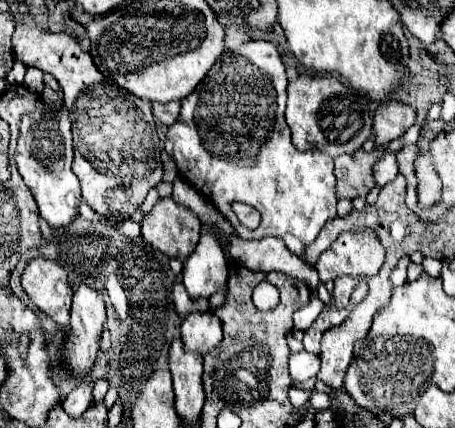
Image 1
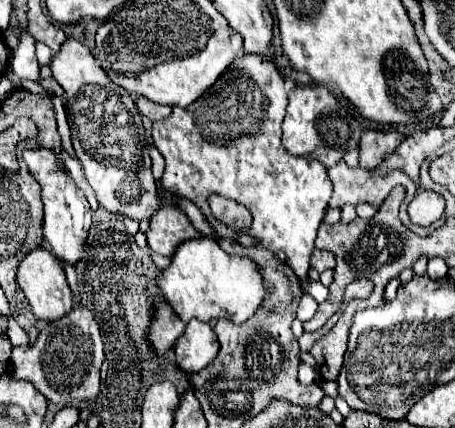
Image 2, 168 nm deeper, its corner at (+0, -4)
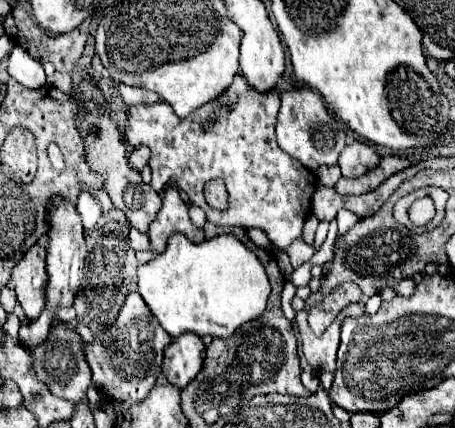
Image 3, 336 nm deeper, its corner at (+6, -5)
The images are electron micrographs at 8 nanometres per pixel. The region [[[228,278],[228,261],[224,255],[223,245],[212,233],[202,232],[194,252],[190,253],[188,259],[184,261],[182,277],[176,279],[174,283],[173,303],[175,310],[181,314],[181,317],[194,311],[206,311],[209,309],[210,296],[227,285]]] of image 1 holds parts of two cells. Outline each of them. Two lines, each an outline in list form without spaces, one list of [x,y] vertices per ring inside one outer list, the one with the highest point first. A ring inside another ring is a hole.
[[[202,232],[199,242],[184,261],[182,277],[179,278],[192,300],[210,299],[212,294],[228,283],[228,261],[223,245],[212,235]]]
[[[176,279],[173,286],[173,303],[175,310],[178,311],[178,314],[181,314],[181,317],[194,311],[206,311],[209,309],[209,299],[201,297],[192,300],[180,279]]]

